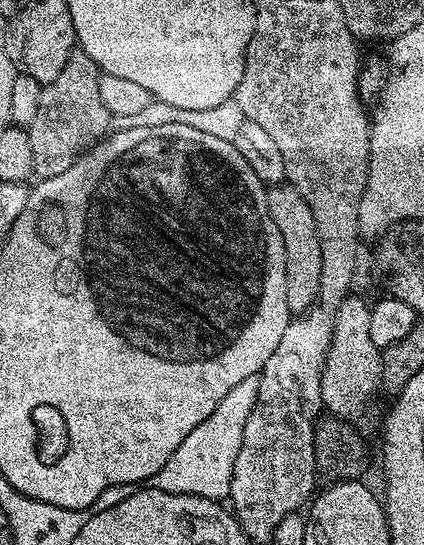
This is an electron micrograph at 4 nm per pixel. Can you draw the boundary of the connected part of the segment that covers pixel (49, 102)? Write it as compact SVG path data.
M80 49L68 57L68 65L60 69L56 81L45 84L40 93L40 106L30 126L32 165L39 180L60 177L71 167L79 155L90 150L95 143L106 138L111 130L112 116L98 96L98 67Z

